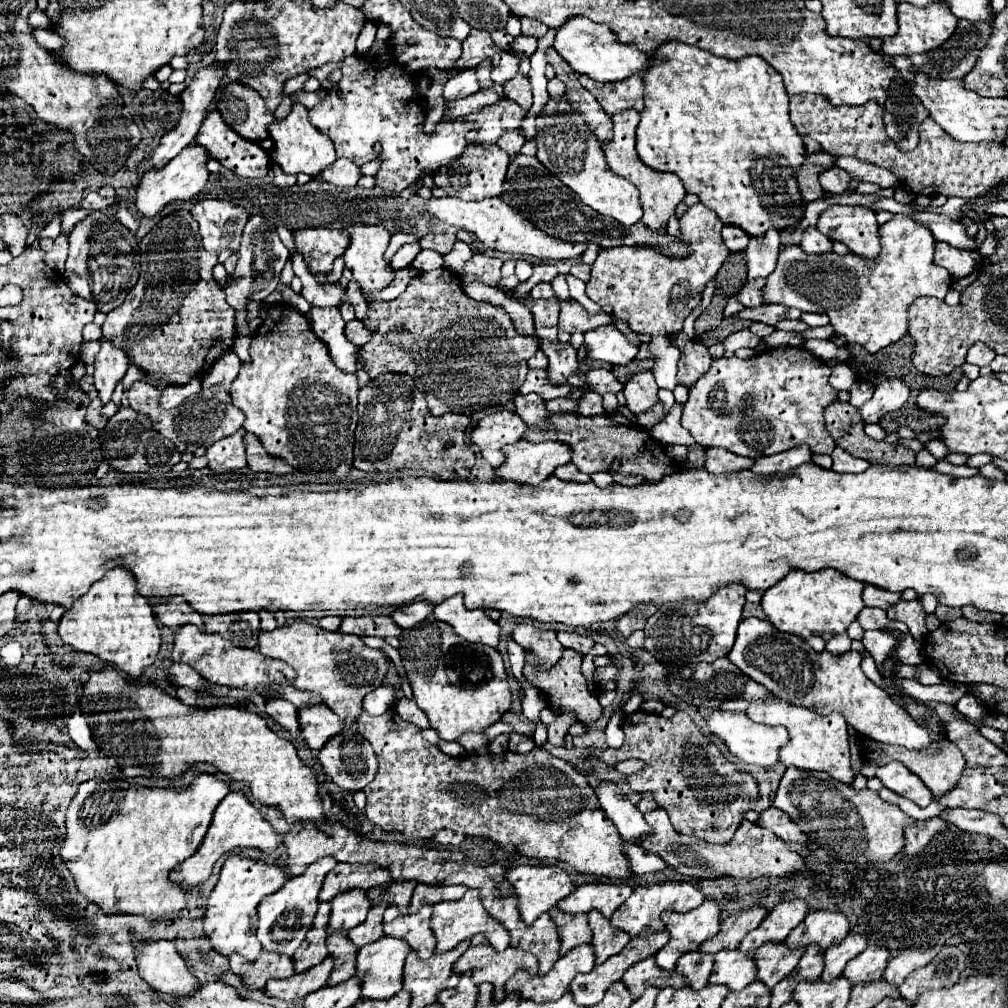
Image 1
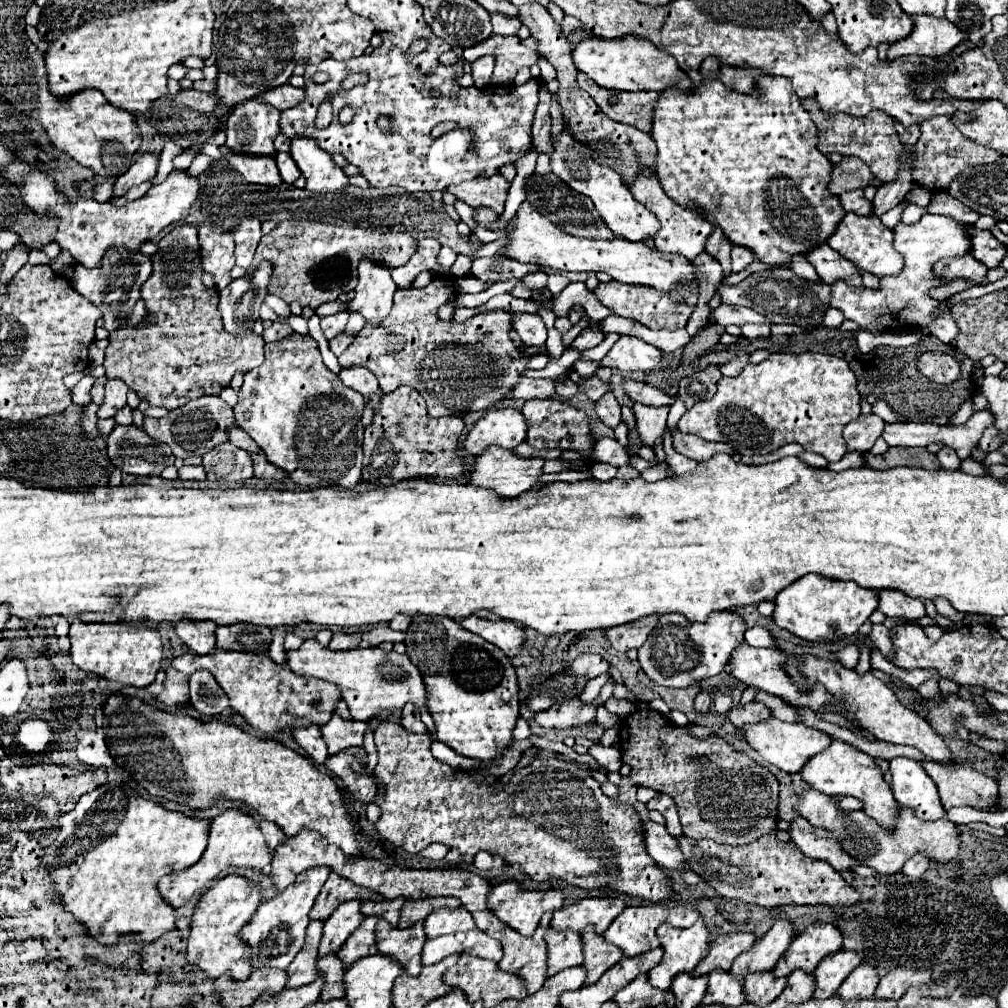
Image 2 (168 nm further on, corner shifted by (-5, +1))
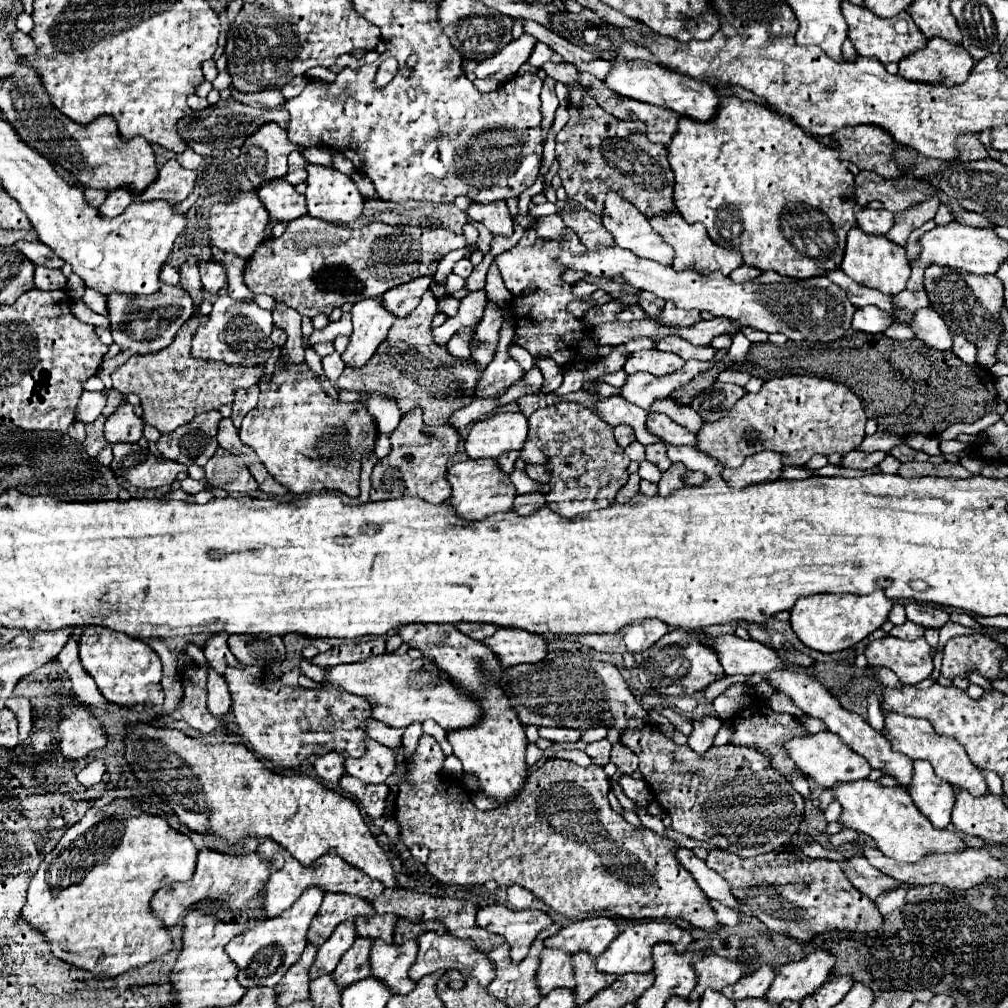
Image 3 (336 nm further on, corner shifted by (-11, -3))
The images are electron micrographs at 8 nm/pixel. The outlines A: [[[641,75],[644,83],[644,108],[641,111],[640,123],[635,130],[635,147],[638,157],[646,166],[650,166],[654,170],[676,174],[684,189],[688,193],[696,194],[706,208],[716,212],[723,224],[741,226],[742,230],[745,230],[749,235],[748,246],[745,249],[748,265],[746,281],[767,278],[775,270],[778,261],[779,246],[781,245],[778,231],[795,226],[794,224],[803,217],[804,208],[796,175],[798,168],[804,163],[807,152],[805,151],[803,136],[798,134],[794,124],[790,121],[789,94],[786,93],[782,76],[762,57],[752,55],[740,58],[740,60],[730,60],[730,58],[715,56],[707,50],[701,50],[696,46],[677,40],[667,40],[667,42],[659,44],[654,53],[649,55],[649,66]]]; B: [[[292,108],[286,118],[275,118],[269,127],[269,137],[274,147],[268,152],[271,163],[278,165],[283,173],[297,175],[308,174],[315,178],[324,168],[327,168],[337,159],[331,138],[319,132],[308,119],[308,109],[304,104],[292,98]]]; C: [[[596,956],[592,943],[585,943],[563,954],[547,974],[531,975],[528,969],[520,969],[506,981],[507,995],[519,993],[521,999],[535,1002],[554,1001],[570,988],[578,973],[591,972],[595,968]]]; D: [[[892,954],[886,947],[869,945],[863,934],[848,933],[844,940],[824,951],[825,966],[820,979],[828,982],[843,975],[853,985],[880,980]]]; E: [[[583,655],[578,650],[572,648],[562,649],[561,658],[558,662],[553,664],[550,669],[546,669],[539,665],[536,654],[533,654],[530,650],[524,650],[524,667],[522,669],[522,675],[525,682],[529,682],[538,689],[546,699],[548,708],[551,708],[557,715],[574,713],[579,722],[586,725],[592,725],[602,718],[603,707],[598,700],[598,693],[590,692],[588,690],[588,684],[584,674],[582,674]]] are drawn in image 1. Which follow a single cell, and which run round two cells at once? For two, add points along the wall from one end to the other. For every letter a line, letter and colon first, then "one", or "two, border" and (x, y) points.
A: two, border (777, 231), (770, 227), (760, 236), (749, 235)
B: one
C: one
D: two, border (868, 944), (845, 966), (843, 974)
E: one

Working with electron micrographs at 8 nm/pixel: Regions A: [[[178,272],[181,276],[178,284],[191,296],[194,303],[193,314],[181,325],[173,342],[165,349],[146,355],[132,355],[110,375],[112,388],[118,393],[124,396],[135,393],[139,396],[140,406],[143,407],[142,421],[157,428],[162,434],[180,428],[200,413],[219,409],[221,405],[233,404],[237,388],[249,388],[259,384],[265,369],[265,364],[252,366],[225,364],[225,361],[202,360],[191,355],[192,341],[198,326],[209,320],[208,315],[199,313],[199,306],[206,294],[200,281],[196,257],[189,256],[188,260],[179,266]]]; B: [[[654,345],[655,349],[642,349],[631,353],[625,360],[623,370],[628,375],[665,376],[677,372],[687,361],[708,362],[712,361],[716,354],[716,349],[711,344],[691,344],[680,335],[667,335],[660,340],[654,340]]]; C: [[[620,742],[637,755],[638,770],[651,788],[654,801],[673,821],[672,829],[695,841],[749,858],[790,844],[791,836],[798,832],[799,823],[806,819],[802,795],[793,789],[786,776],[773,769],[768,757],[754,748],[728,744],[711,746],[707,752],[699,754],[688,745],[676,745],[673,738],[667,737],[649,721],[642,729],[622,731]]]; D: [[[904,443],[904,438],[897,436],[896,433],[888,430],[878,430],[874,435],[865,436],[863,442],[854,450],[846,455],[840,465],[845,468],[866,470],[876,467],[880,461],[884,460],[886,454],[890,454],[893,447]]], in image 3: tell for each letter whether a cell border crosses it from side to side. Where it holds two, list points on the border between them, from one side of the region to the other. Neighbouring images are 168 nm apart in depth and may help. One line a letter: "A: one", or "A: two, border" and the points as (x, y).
A: one
B: two, border (655, 348), (674, 352), (686, 361)
C: one
D: two, border (856, 448), (861, 451), (880, 450), (885, 454)

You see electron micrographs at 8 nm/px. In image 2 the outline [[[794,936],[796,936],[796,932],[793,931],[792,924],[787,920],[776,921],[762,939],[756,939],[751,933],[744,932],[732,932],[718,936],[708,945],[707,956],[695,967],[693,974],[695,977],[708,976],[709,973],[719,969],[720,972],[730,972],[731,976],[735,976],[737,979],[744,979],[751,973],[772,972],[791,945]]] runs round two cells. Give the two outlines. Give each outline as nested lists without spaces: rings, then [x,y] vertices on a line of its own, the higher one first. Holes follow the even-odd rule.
[[[778,920],[762,939],[756,939],[750,951],[736,958],[730,969],[731,976],[744,979],[751,973],[772,972],[791,945],[796,932],[787,920]]]
[[[732,932],[718,936],[708,945],[707,956],[695,967],[695,977],[708,976],[719,969],[720,972],[730,972],[736,958],[750,951],[756,938],[751,933]]]

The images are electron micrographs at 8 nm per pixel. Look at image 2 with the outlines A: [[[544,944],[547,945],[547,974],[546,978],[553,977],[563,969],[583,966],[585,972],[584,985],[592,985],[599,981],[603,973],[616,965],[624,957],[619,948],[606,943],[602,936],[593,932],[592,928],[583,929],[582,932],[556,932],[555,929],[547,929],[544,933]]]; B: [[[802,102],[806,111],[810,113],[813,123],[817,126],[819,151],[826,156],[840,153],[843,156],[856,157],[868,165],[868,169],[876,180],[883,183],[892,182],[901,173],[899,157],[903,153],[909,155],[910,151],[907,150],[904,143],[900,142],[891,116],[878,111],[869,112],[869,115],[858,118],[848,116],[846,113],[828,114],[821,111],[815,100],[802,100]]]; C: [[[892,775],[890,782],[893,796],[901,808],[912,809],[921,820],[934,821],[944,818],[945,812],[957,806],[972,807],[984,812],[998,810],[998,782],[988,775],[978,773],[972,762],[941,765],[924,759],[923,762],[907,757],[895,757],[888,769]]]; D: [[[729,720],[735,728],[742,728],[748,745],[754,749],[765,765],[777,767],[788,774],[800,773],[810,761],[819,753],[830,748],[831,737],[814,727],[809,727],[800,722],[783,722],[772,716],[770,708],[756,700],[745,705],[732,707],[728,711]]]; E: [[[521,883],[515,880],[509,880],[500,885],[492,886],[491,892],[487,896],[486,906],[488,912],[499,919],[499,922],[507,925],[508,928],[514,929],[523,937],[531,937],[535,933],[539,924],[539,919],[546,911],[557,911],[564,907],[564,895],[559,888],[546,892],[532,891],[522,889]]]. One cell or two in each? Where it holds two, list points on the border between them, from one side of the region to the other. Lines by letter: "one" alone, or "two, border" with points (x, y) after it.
A: two, border (580, 932), (579, 941), (582, 952), (582, 965)
B: one
C: two, border (921, 762), (920, 764), (924, 771), (937, 788), (940, 802), (945, 811)
D: two, border (771, 717), (758, 722), (744, 724), (741, 727)
E: one

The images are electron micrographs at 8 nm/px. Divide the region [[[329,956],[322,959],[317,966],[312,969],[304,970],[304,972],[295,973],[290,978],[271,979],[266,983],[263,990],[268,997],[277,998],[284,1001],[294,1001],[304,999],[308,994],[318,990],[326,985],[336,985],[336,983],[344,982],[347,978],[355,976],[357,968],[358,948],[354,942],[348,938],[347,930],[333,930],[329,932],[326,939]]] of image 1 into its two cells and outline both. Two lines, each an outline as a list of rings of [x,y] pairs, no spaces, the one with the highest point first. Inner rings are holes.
[[[338,929],[329,932],[326,942],[328,954],[334,959],[327,985],[333,986],[355,976],[359,949],[348,938],[347,930]]]
[[[326,956],[317,966],[312,966],[312,969],[295,973],[290,978],[269,980],[263,990],[268,997],[284,1001],[304,999],[314,990],[327,985],[333,966],[333,956]]]

